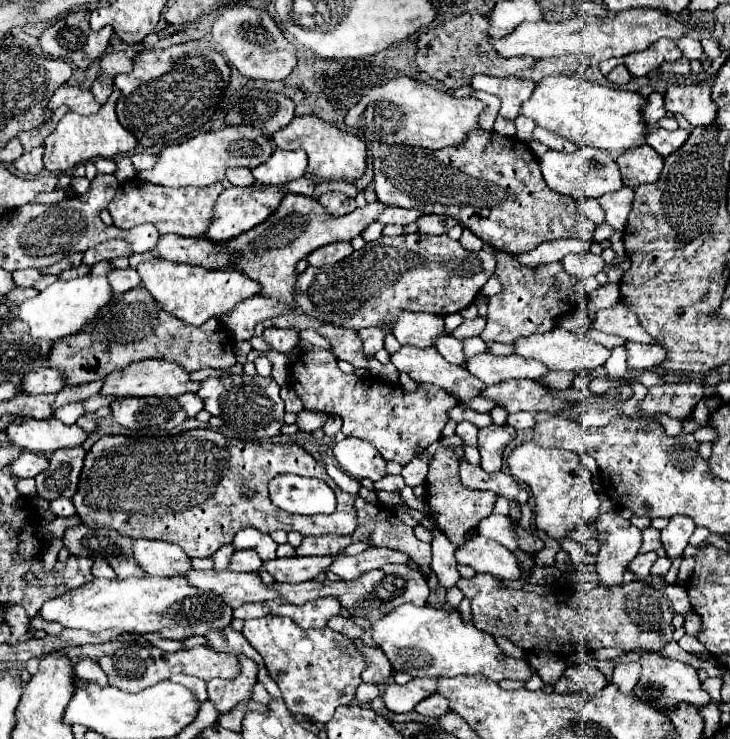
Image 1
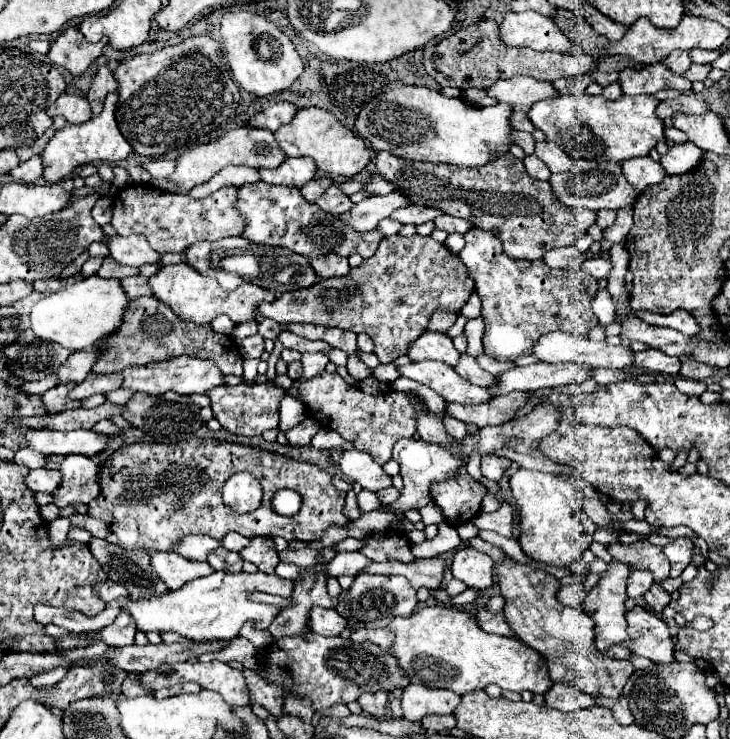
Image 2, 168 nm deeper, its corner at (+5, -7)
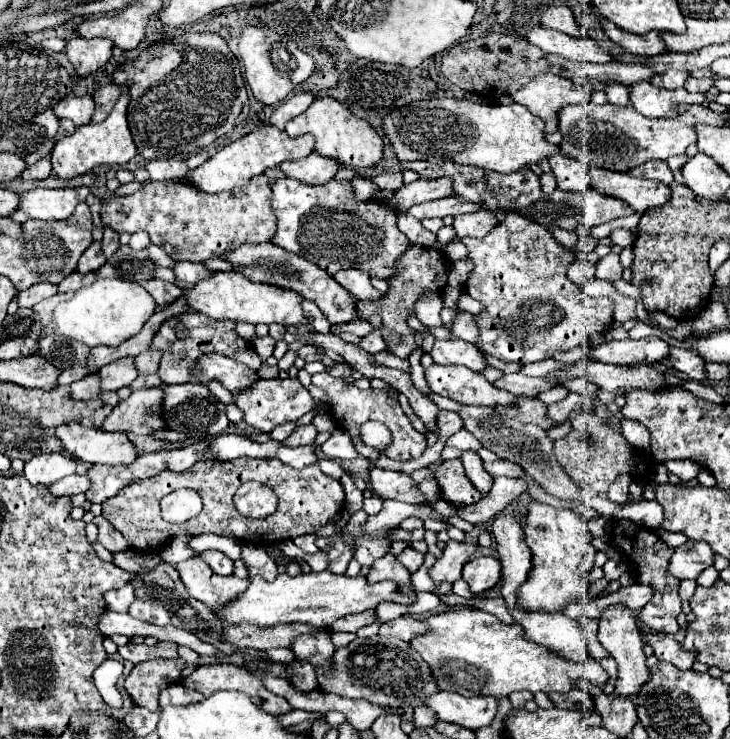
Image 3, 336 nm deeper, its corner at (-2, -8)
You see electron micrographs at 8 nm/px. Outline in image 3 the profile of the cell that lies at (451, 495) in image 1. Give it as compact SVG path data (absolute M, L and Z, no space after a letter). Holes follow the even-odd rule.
M460 460L442 462L434 472L434 476L438 480L442 498L456 508L476 504L478 500L484 498L484 494L478 492L474 484L468 480L468 476L464 474L464 466Z

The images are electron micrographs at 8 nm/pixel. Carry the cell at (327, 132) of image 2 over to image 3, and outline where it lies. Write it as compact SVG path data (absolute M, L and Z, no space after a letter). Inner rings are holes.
M318 98L312 106L302 112L298 118L292 118L286 126L286 134L290 138L298 138L304 134L312 134L316 140L314 152L326 158L334 158L340 166L360 170L374 168L382 158L382 138L372 130L372 126L356 116L352 116L340 102L334 98Z

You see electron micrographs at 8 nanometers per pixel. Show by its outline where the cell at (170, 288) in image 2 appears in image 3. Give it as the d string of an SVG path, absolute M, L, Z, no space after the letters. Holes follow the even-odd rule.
M212 272L212 276L196 282L190 290L184 290L182 298L186 306L194 312L200 312L212 320L240 320L250 324L282 324L282 326L296 326L308 324L300 302L304 300L300 294L292 290L282 290L278 286L268 284L254 284L246 280L238 272Z

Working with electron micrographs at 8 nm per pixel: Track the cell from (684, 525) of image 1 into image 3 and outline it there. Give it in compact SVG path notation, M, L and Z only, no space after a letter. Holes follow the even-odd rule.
M686 540L684 544L674 548L674 554L670 558L670 572L678 578L696 578L704 568L712 566L714 552L710 544L702 540Z

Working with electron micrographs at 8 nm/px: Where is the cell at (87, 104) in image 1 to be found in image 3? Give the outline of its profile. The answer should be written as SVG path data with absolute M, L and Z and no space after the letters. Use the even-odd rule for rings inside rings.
M66 96L58 106L54 106L54 114L58 118L68 118L76 126L84 126L90 122L94 114L94 100L92 96Z

